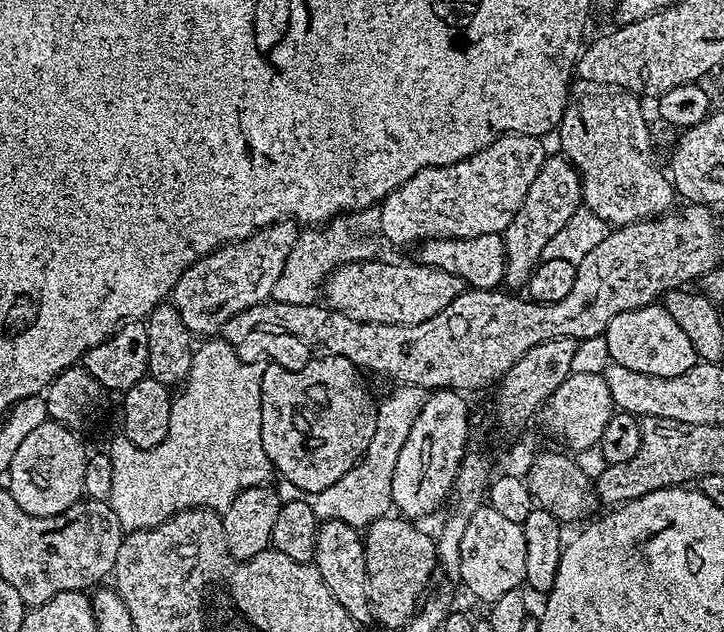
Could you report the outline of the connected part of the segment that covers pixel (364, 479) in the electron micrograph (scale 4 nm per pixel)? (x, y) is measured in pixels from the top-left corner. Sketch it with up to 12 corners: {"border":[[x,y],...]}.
{"border":[[400,384],[376,404],[374,438],[334,486],[317,521],[367,529],[393,507],[398,453],[429,393]]}

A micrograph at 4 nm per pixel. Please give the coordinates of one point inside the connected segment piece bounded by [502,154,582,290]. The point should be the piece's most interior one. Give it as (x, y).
(555, 195)

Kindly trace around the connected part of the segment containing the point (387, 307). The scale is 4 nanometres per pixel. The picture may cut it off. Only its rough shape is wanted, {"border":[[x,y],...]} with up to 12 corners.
{"border":[[351,260],[322,285],[358,322],[416,325],[464,280],[419,262]]}

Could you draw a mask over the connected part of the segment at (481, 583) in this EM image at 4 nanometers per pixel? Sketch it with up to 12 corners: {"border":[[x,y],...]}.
{"border":[[474,510],[460,547],[462,582],[491,602],[524,584],[521,525]]}

